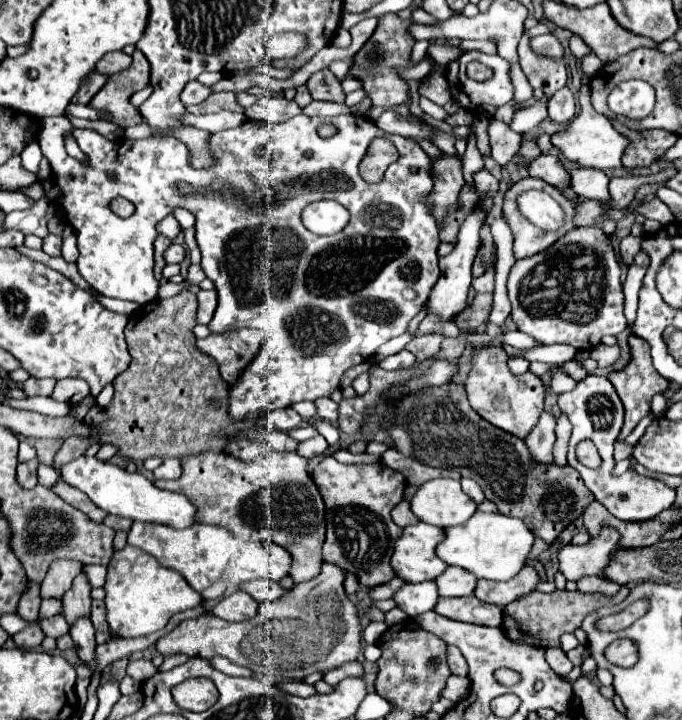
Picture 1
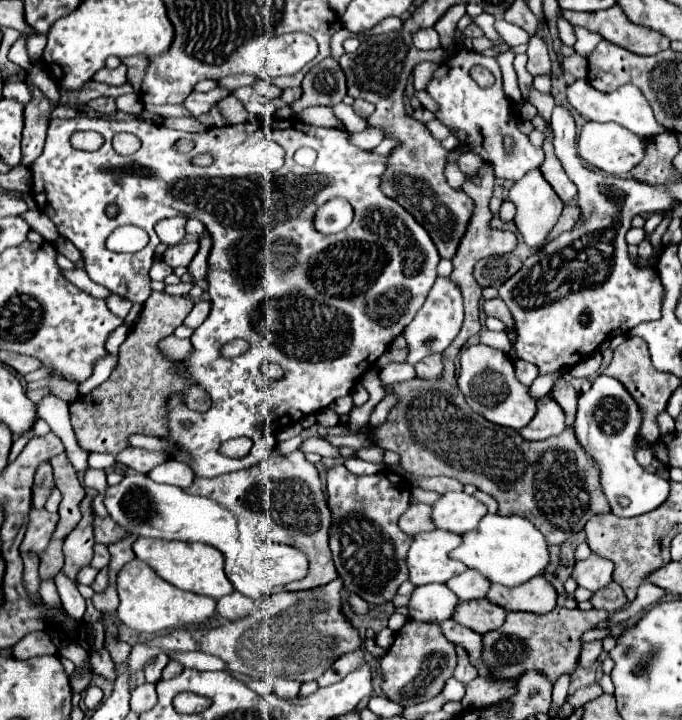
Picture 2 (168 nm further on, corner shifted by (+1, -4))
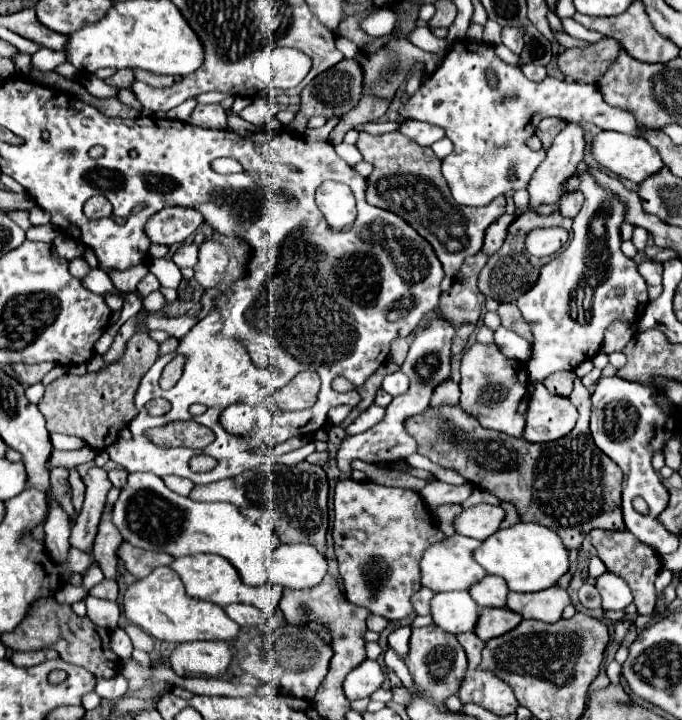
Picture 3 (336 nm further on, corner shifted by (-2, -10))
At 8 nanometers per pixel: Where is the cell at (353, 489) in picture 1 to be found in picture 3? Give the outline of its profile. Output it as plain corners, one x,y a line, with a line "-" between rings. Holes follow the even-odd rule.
351,478
339,480
335,488
335,526
333,526
333,540
335,540
335,556
339,562
339,574
345,586
345,598
355,604
369,608
373,614
385,616
389,620
403,620
413,614
411,596
421,590
421,574
419,574
419,560
423,552
433,544
445,538
445,534
437,528
435,516
427,510
421,496
413,490
401,488
387,488
375,482
355,482

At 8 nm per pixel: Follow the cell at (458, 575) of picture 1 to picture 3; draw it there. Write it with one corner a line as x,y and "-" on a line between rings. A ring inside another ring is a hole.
485,576
479,584
475,584
469,594
473,594
473,600
481,606
495,606
495,608
503,608
507,604
507,594
509,588
505,586
505,580
501,576

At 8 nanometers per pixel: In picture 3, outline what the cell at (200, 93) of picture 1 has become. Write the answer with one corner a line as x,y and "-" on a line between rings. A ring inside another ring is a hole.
197,104
191,114
191,124
203,126
203,128
225,128
227,126
227,114
221,104

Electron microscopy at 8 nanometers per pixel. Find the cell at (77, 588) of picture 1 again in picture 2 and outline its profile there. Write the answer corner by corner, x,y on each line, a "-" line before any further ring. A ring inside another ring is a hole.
86,496
80,510
82,510
82,520
78,524
78,528
74,528
68,536
66,536
66,544
64,544
64,556
66,556
66,564
62,568
64,576
68,576
70,580
74,580
78,584
78,572
82,570
82,566
88,566
92,560
92,546
94,546
94,532
92,532
92,506
90,506
92,498

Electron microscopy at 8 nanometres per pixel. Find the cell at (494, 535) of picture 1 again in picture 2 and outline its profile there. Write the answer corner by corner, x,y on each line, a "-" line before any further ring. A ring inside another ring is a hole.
486,514
478,528
462,534
462,544
450,552
450,558
464,562
472,570
478,570
490,582
502,586
520,586
544,572
548,564
548,546
544,536
526,518

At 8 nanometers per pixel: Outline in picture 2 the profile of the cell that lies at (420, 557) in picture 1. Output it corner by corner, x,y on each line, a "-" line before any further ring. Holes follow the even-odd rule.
430,530
412,538
408,550
408,580
416,586
430,582
446,582
466,570
462,562
450,560
448,552
460,544
460,536
446,530

